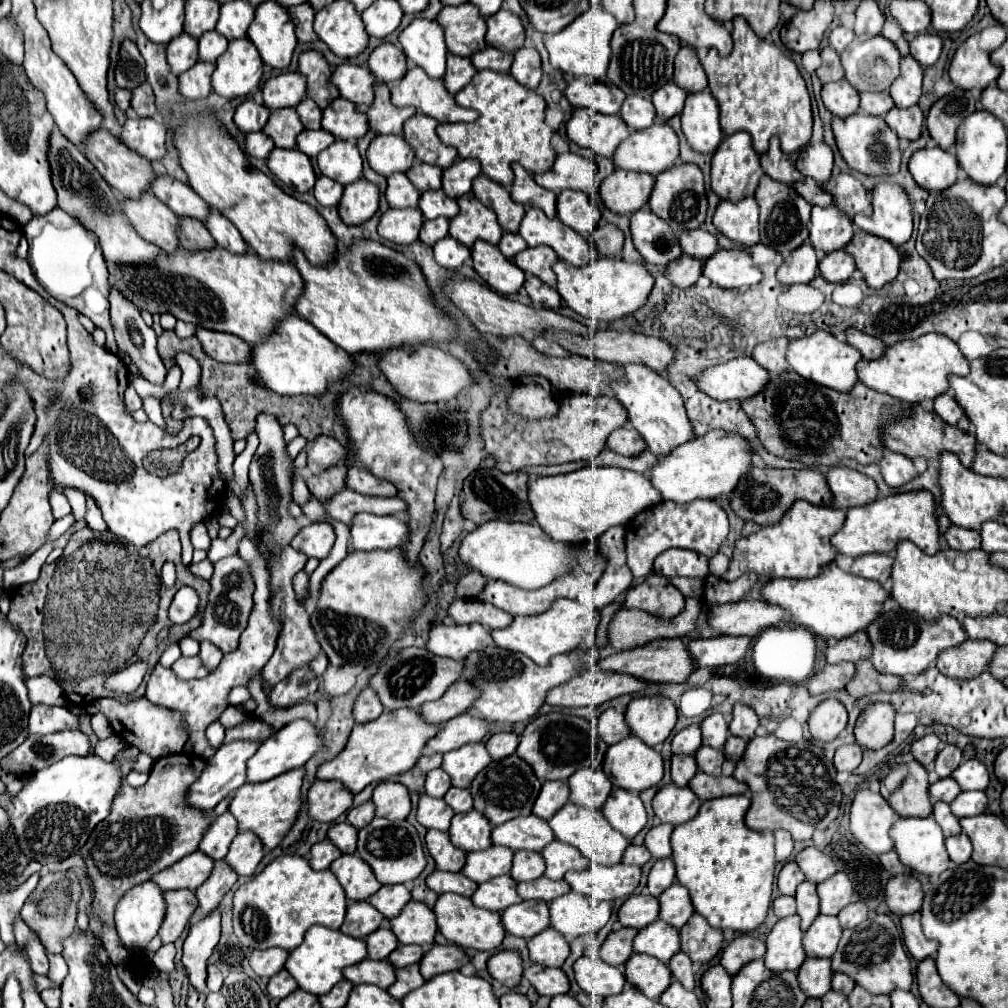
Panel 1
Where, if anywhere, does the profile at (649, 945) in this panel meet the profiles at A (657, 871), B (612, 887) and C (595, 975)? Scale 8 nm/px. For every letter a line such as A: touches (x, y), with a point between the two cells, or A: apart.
A: apart
B: apart
C: apart

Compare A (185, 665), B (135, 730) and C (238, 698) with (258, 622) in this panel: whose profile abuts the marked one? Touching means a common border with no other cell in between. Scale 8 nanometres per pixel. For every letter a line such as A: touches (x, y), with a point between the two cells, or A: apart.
A: touches (182, 679)
B: touches (171, 709)
C: touches (232, 689)

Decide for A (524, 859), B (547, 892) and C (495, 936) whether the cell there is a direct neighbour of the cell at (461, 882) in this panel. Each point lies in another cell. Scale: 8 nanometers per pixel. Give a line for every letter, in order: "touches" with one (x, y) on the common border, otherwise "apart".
A: apart
B: apart
C: touches (454, 893)

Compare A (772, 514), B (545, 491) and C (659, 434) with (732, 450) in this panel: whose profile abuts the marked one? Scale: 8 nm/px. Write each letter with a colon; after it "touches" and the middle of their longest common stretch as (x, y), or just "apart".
A: touches (740, 480)
B: touches (654, 486)
C: touches (674, 448)

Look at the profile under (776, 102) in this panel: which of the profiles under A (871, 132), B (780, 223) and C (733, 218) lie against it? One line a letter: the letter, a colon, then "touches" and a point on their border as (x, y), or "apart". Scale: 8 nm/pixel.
A: apart
B: apart
C: apart

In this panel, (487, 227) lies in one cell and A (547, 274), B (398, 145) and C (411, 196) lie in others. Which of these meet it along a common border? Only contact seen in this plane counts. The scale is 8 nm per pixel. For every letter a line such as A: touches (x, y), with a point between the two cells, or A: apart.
A: apart
B: apart
C: apart

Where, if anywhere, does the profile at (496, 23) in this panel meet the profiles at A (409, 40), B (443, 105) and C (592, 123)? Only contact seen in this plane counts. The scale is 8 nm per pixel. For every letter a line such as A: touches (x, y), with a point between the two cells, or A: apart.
A: apart
B: apart
C: apart

